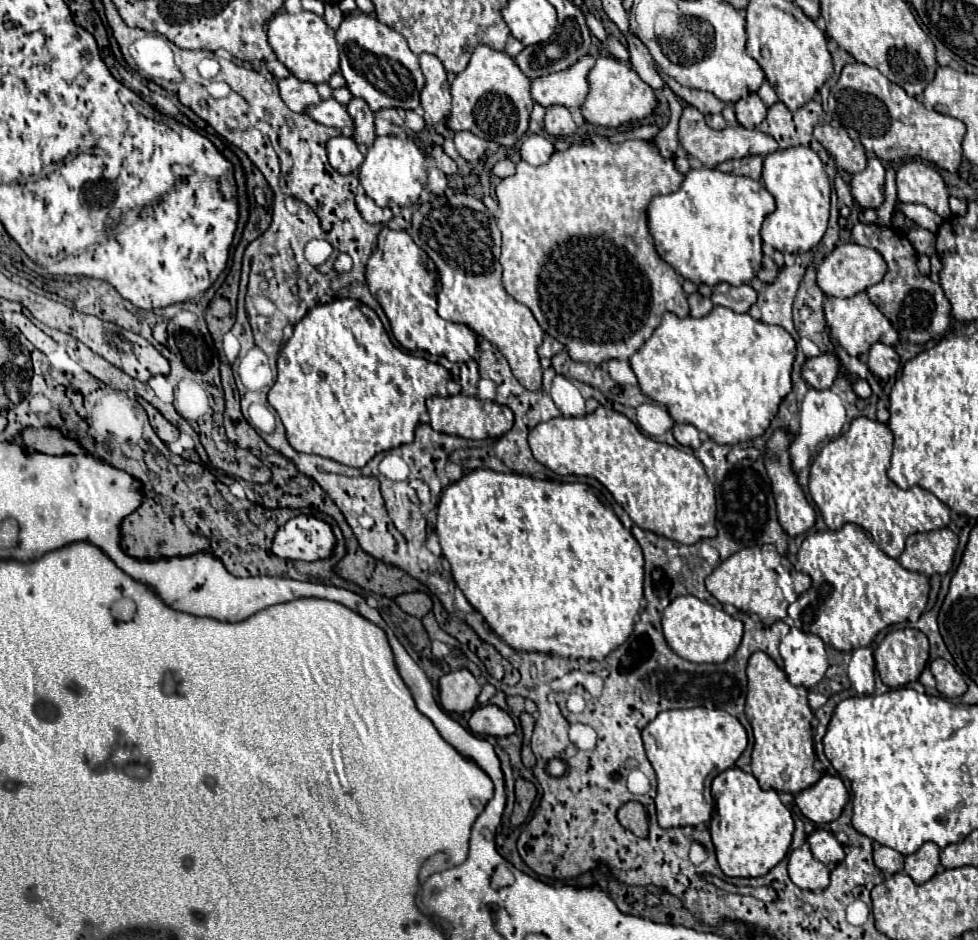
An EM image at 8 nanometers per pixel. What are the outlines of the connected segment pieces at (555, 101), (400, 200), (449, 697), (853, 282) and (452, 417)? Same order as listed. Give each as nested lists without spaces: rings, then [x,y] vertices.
[[[582,55],[574,65],[564,71],[536,77],[532,81],[532,99],[544,107],[564,105],[568,109],[582,107],[590,91],[588,73],[594,67],[594,55]]]
[[[376,137],[376,141],[372,143],[372,147],[366,153],[362,167],[358,169],[358,179],[360,179],[366,195],[372,197],[378,207],[390,207],[392,203],[400,205],[400,207],[410,207],[418,201],[420,191],[426,183],[426,157],[412,139],[406,139],[406,137]]]
[[[468,669],[450,671],[440,677],[440,703],[446,711],[464,713],[474,709],[480,695],[480,685]]]
[[[846,243],[846,245],[838,245],[838,247],[836,247],[830,255],[826,255],[826,259],[818,265],[816,283],[818,283],[818,287],[824,291],[824,295],[832,295],[832,297],[852,297],[852,295],[864,291],[866,287],[878,283],[884,273],[886,273],[886,263],[884,263],[882,255],[880,255],[876,249],[862,247],[862,245],[856,245],[856,243]]]
[[[430,397],[426,401],[428,415],[430,415],[430,427],[440,433],[448,435],[460,435],[464,439],[486,439],[486,437],[498,437],[512,429],[514,425],[514,413],[510,407],[500,405],[496,401],[480,401],[478,397]]]

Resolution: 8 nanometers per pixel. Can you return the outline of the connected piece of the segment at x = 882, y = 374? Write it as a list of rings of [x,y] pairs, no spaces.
[[[874,343],[870,347],[870,359],[868,359],[868,367],[870,371],[880,377],[880,379],[890,379],[896,375],[898,367],[900,367],[900,357],[894,351],[894,347],[884,345],[884,343]]]

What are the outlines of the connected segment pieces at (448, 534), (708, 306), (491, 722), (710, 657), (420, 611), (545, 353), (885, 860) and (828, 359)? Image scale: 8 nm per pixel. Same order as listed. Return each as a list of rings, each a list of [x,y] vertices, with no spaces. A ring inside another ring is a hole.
[[[478,467],[466,473],[454,485],[448,485],[442,493],[438,503],[438,517],[436,517],[436,535],[442,547],[442,555],[450,561],[452,577],[460,591],[466,595],[470,605],[482,613],[486,623],[492,631],[506,641],[516,651],[540,651],[540,653],[556,653],[562,657],[582,657],[582,659],[596,659],[602,661],[610,651],[618,649],[632,633],[636,613],[640,611],[640,601],[643,598],[644,558],[642,547],[634,539],[634,535],[624,529],[620,519],[616,517],[614,509],[600,501],[586,483],[554,483],[542,481],[534,477],[522,477],[516,473],[498,473],[486,467]]]
[[[700,293],[688,295],[688,303],[690,303],[690,315],[692,317],[704,317],[714,309],[712,301],[708,297],[702,297]]]
[[[496,705],[476,707],[472,711],[472,717],[470,717],[468,725],[478,735],[502,737],[502,735],[512,735],[516,731],[512,717],[504,709],[500,709]]]
[[[694,595],[678,597],[664,609],[662,629],[670,649],[692,663],[724,663],[736,653],[744,635],[744,625],[740,619],[734,619],[724,609],[716,609]]]
[[[414,591],[414,593],[402,593],[394,599],[398,603],[398,607],[402,611],[406,611],[408,615],[414,615],[418,619],[422,619],[430,609],[432,609],[432,599],[422,593],[422,591]]]
[[[545,334],[544,339],[542,341],[542,345],[538,347],[538,354],[540,357],[554,357],[556,353],[560,353],[562,351],[562,343],[554,339],[548,334]]]
[[[878,847],[874,851],[874,863],[886,877],[900,873],[904,869],[904,857],[890,847]]]
[[[822,353],[820,357],[806,359],[802,367],[804,381],[814,389],[828,389],[838,373],[840,373],[840,363],[836,355],[826,355],[826,353]]]

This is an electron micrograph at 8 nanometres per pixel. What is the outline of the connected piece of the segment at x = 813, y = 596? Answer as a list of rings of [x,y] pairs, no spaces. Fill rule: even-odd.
[[[846,523],[838,531],[820,531],[808,535],[798,551],[796,569],[812,577],[812,587],[788,607],[788,615],[794,621],[794,627],[818,635],[824,643],[830,643],[834,649],[840,651],[868,647],[882,629],[894,623],[912,621],[912,617],[918,619],[928,603],[928,591],[930,591],[928,579],[920,573],[904,569],[896,559],[888,557],[872,541],[870,533],[854,523]]]

